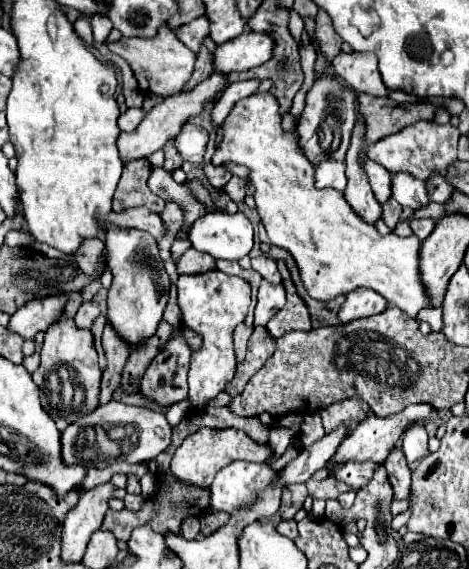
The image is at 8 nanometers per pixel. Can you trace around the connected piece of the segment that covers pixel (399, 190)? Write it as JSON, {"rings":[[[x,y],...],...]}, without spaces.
{"rings":[[[392,174],[392,198],[400,206],[418,210],[428,204],[428,192],[422,180],[412,178],[412,174]]]}

